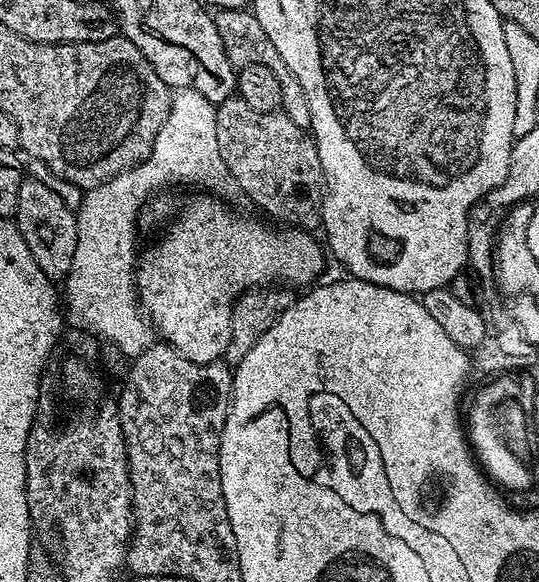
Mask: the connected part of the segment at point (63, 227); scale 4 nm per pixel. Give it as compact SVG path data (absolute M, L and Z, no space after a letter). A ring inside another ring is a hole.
M26 178L20 186L16 223L24 242L28 242L28 250L32 250L32 258L36 258L36 266L44 270L48 279L65 281L72 270L76 251L78 217L75 209L64 206L64 202L60 202L60 197L52 194L48 186L43 186L33 178Z

